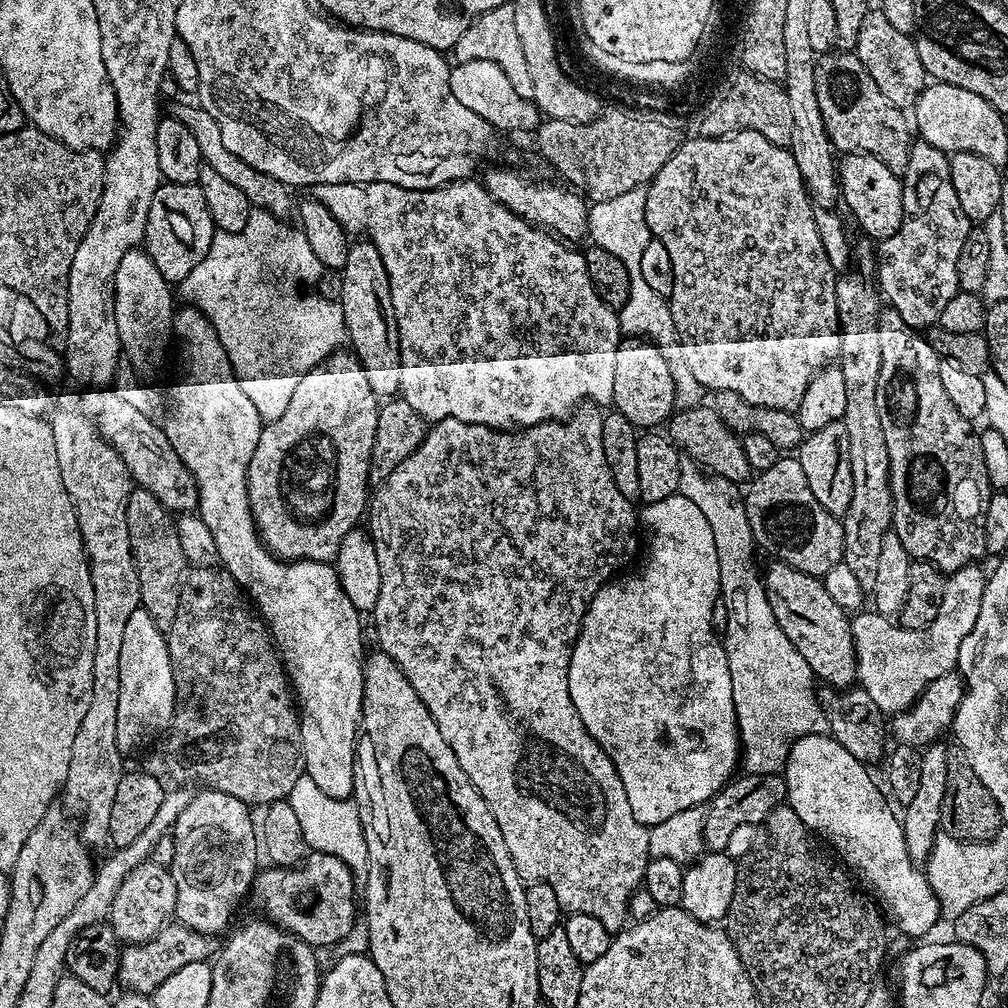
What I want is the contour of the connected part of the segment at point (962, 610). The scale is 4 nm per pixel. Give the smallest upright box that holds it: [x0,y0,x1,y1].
[851,562,986,714]

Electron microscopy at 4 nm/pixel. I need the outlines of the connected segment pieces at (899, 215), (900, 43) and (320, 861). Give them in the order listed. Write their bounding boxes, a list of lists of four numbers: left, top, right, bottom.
[[838,152,904,242],[854,10,926,110],[250,852,358,949]]

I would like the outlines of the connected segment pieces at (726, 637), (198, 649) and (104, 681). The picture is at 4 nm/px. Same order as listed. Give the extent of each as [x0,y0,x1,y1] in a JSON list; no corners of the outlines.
[[680,462,828,772],[164,566,305,806],[50,403,141,846]]

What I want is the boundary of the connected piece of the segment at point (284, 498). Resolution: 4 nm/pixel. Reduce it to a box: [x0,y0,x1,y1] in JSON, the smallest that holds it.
[247,350,381,562]

